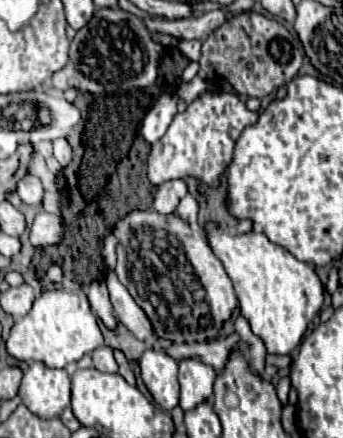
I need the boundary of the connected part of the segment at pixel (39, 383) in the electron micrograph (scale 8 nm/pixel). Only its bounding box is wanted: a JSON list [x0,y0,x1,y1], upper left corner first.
[18,363,70,417]

